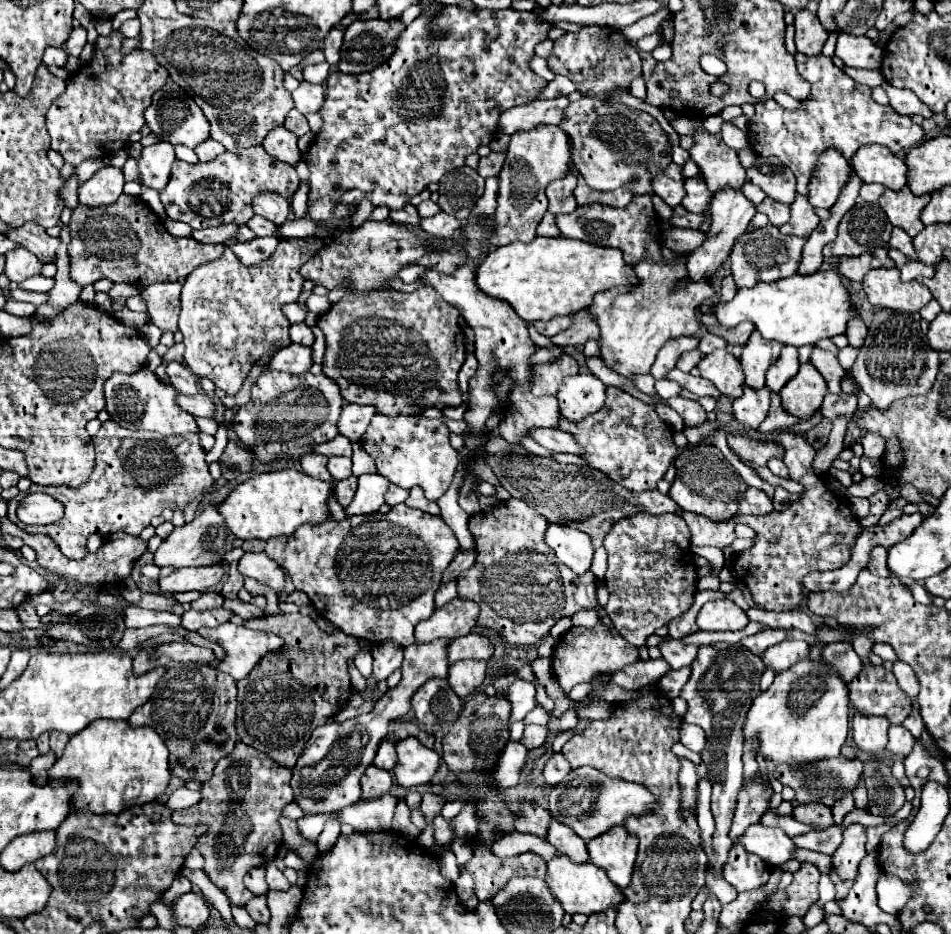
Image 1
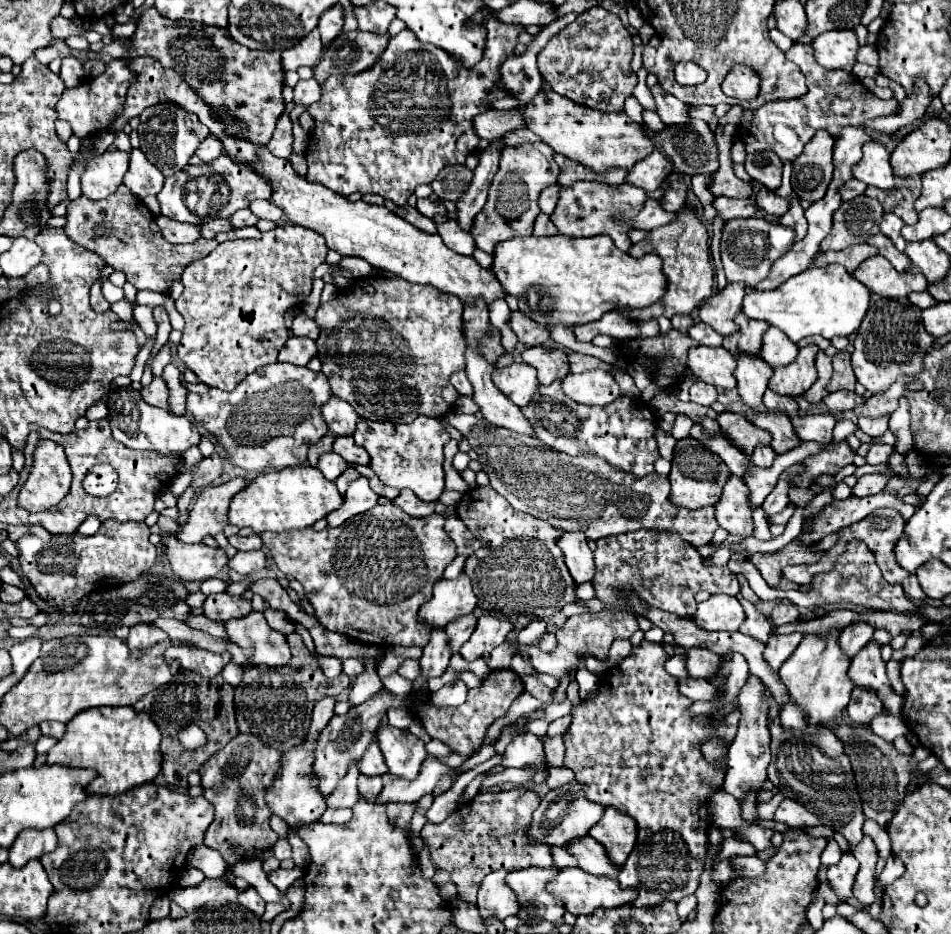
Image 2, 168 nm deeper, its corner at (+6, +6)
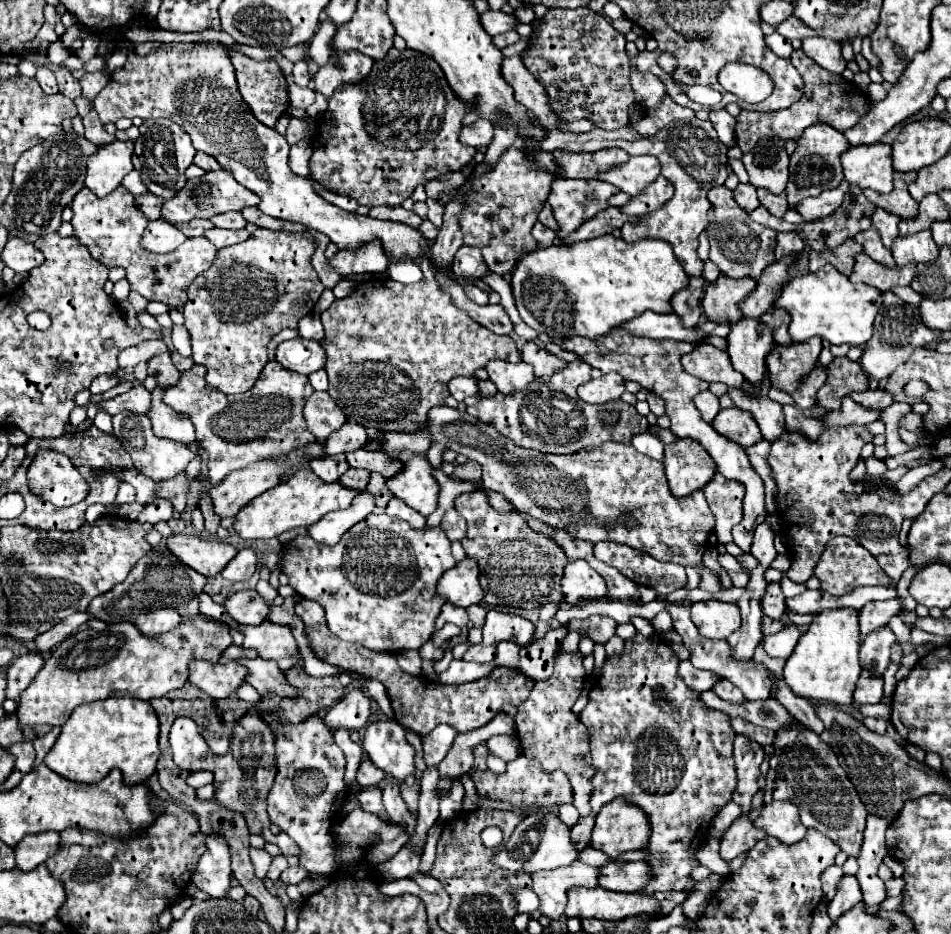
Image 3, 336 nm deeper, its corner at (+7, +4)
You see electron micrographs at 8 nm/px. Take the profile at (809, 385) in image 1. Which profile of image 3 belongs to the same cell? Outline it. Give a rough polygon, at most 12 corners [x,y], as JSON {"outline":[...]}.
{"outline":[[822,339],[776,345],[768,355],[774,389],[792,393],[816,367]]}

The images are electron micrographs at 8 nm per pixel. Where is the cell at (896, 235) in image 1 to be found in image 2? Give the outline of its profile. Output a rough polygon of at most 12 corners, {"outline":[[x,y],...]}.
{"outline":[[885,213],[879,225],[899,251],[907,241],[901,237],[905,223],[895,213]]}

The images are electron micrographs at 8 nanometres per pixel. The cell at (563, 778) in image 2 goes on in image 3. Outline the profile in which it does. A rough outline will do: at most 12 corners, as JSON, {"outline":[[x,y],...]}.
{"outline":[[560,804],[560,820],[573,828],[579,818],[572,804]]}

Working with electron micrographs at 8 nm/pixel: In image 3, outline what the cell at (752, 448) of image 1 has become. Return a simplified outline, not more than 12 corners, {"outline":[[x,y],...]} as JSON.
{"outline":[[722,409],[712,421],[720,435],[744,449],[762,441],[752,415]]}

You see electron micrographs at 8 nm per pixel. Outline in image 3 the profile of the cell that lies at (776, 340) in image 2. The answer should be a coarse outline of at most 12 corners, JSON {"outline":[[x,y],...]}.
{"outline":[[770,309],[762,323],[770,327],[776,345],[792,345],[788,313]]}

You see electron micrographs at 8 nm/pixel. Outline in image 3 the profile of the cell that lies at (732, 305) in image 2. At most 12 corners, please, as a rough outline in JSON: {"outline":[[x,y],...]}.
{"outline":[[724,275],[708,283],[702,307],[716,325],[738,323],[736,303],[756,287]]}

